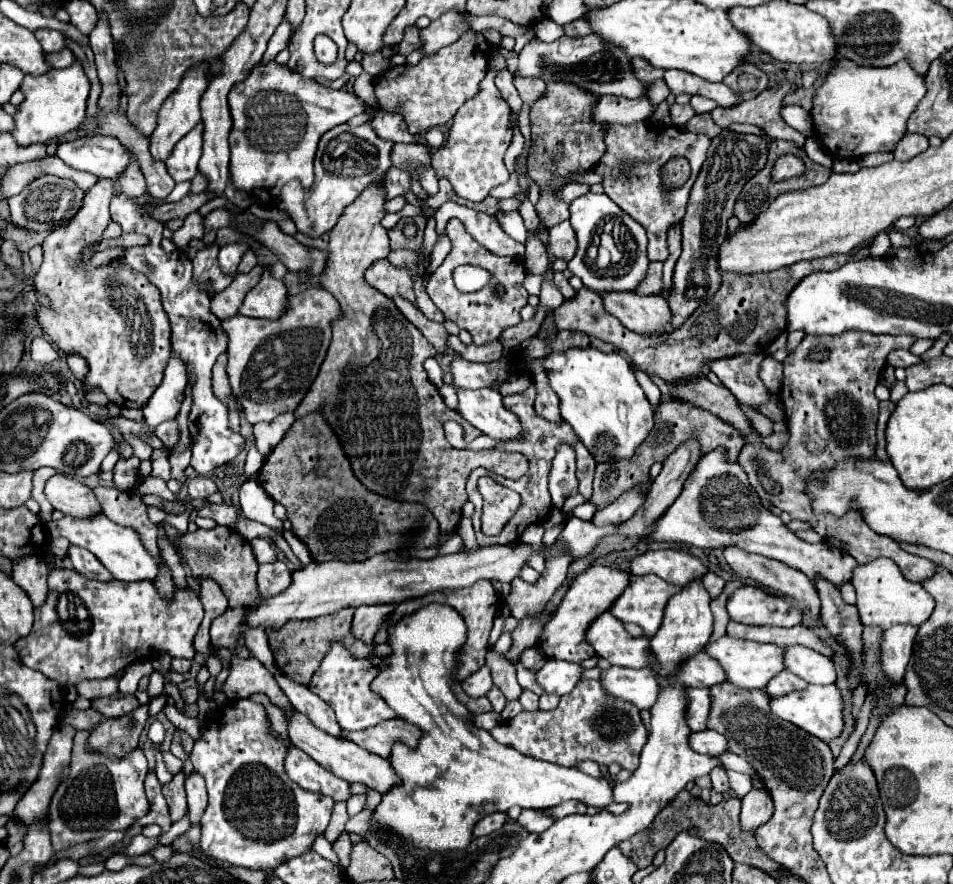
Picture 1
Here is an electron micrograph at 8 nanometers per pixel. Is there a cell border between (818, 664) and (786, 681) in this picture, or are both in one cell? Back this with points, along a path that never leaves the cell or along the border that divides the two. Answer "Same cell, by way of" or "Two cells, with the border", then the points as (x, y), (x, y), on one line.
Two cells, with the border (785, 670), (791, 671), (792, 673), (794, 673), (794, 675), (801, 677), (802, 679), (804, 679), (804, 681), (807, 681), (809, 684)

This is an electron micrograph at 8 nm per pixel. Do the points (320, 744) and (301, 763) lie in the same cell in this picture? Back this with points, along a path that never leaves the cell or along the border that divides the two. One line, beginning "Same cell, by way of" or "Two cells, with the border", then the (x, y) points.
Two cells, with the border (292, 746), (301, 749), (314, 759), (316, 763), (319, 763), (334, 775), (345, 779), (351, 784)

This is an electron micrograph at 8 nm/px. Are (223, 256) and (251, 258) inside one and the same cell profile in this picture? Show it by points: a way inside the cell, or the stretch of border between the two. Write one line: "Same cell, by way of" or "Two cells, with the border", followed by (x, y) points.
Two cells, with the border (237, 273), (238, 266), (242, 260), (243, 254), (249, 248)

